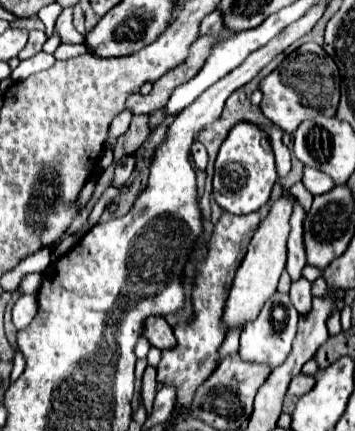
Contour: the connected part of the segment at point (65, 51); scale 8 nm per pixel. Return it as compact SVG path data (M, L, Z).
M59 44L59 48L55 50L55 58L57 60L67 60L67 58L73 58L73 56L79 56L79 54L88 53L85 44Z

